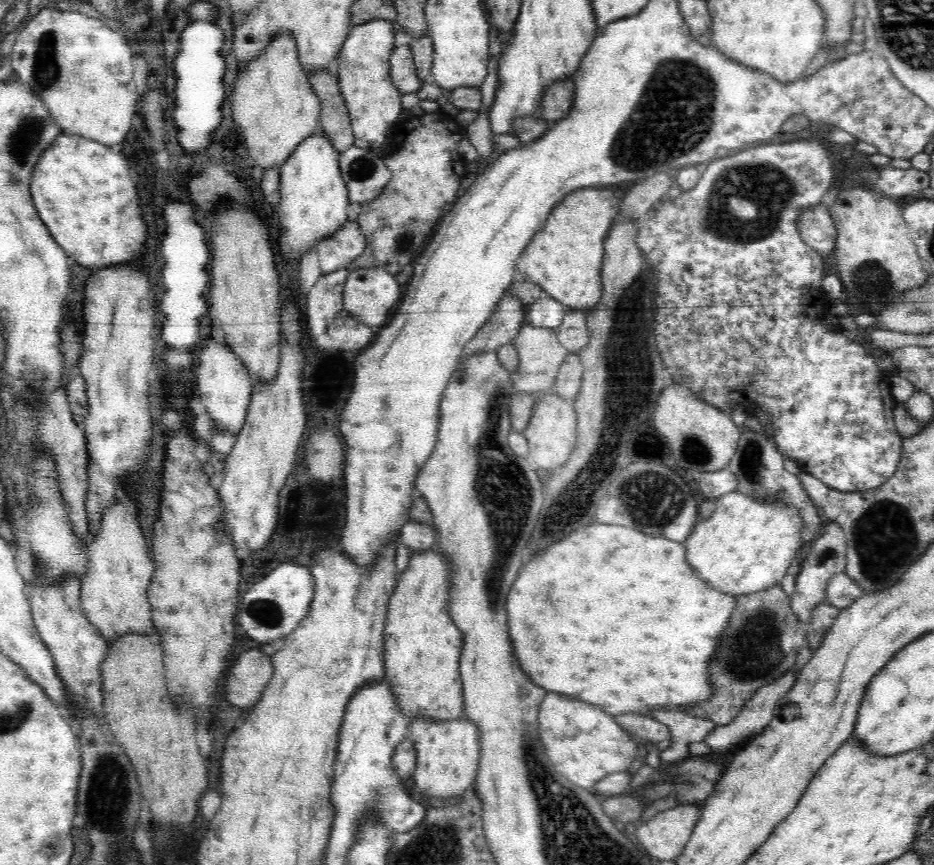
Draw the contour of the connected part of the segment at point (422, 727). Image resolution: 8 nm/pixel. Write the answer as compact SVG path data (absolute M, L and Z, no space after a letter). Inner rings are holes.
M426 715L416 717L409 724L408 738L416 749L416 768L411 777L411 792L416 798L459 797L474 785L480 762L480 729L466 716L451 721L436 721Z

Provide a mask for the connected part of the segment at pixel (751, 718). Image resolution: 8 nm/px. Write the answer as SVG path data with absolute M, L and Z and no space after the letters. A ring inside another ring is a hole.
M788 670L788 672L779 679L773 680L771 683L765 684L762 688L759 688L756 694L752 696L752 700L744 706L744 710L742 710L738 716L734 716L734 720L732 720L730 724L724 724L724 726L717 725L703 741L706 742L715 753L727 752L730 748L745 742L748 736L762 732L763 729L770 724L772 718L774 718L775 708L779 700L784 699L784 696L792 690L796 678L797 673Z

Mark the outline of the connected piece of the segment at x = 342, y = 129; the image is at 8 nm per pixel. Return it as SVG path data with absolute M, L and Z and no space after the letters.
M335 65L309 74L309 81L320 103L318 129L328 137L333 150L341 153L356 139L352 132L346 103L341 95Z

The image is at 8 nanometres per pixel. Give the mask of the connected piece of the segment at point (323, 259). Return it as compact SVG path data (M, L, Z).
M347 221L334 236L324 238L316 246L321 274L330 274L346 268L365 251L366 246L367 240L358 221Z

